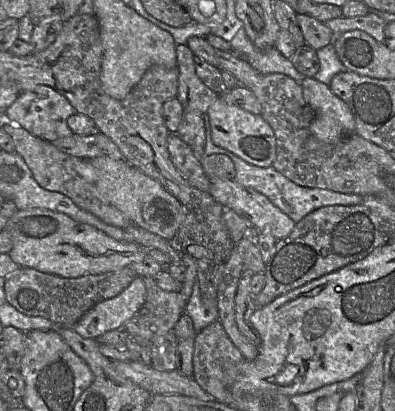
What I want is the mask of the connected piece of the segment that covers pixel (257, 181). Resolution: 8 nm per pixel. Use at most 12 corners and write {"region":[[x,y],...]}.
{"region":[[214,144],[204,155],[227,155],[234,181],[265,195],[295,223],[318,208],[357,205],[358,194],[300,186],[272,165],[259,167]]}

